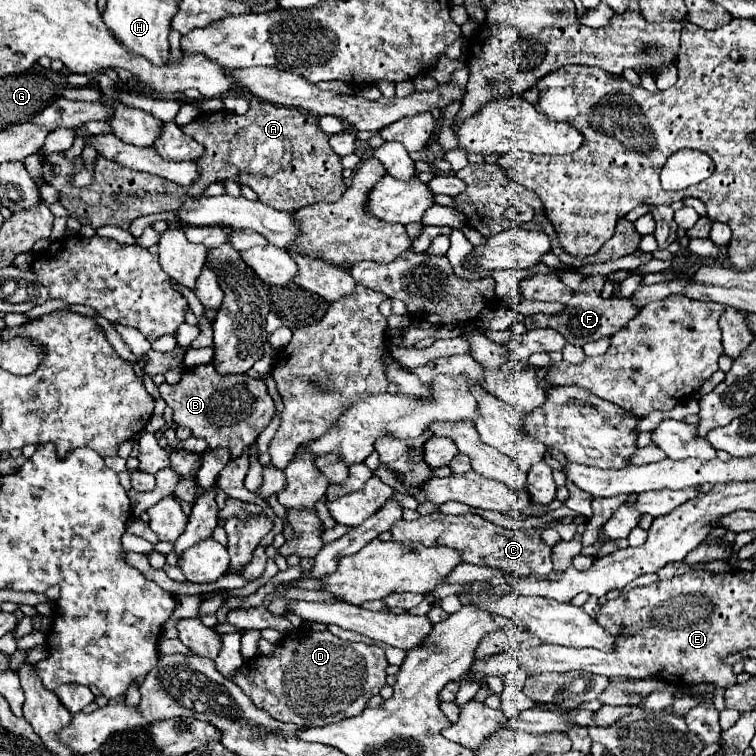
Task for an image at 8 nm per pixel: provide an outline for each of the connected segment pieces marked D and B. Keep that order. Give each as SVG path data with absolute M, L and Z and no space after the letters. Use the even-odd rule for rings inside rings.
M329 630L303 634L303 636L283 636L271 656L255 656L245 660L233 676L233 682L253 700L253 704L273 718L281 722L293 722L305 728L311 726L327 726L333 722L341 722L345 718L361 714L365 710L365 702L379 694L381 686L385 684L385 668L389 666L383 648L379 646L365 646L365 644L351 644Z
M203 364L195 368L187 368L179 380L179 384L159 384L161 398L167 402L167 406L173 410L173 420L179 426L187 426L195 438L201 438L207 442L209 450L225 448L229 450L231 458L239 458L243 450L257 440L257 436L267 428L271 422L271 416L275 412L275 402L267 392L267 386L263 380L249 378L245 374L219 374L213 364ZM235 386L245 386L245 390L253 396L251 400L231 400L225 406L225 400L221 400L219 392L229 392Z

